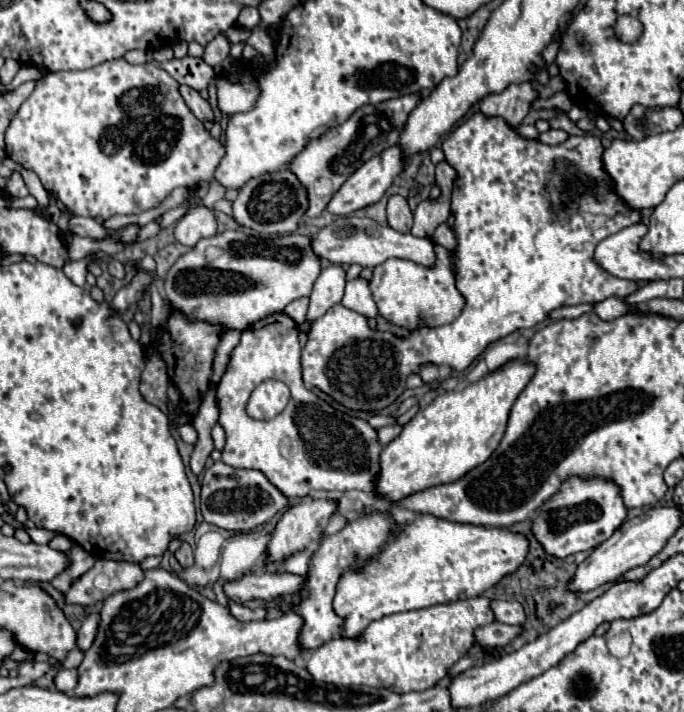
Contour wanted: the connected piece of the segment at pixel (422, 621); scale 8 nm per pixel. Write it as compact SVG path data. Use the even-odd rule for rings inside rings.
M467 598L449 604L435 604L423 610L401 612L371 622L359 636L337 636L317 648L307 670L315 680L337 686L373 686L401 692L421 692L447 676L447 670L463 658L475 642L473 630L493 622L489 598Z

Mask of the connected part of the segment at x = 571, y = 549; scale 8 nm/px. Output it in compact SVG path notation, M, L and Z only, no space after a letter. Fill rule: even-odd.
M569 478L561 490L533 514L533 532L545 552L557 558L591 550L603 544L627 518L619 488L601 478Z

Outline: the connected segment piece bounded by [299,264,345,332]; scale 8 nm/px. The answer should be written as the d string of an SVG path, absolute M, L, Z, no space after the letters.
M331 264L327 266L311 292L311 304L309 304L309 312L305 322L299 326L301 332L309 332L311 324L321 318L331 306L339 304L343 298L343 286L345 286L345 270L339 264Z

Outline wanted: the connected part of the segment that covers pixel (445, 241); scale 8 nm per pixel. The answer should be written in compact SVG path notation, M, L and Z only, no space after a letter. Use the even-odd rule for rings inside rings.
M439 224L435 234L431 236L431 240L435 240L437 244L445 246L449 252L453 252L457 248L457 238L455 238L455 230L449 224Z

